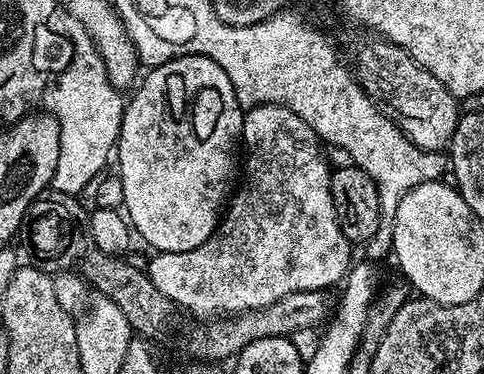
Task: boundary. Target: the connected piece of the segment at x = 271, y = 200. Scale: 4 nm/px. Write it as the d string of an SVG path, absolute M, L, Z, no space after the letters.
M266 102L260 106L250 107L244 113L241 142L245 147L245 154L247 150L247 163L244 166L242 163L241 166L242 173L243 170L247 173L247 179L244 180L243 187L241 187L241 182L238 189L234 191L233 197L222 215L219 227L213 232L213 236L209 236L209 240L205 240L205 244L201 244L201 248L193 248L189 252L152 253L150 255L152 257L151 263L145 266L145 272L152 284L165 297L170 298L172 303L179 305L180 302L185 309L192 310L199 317L196 319L199 320L211 320L216 316L244 314L247 310L260 310L295 292L326 291L328 289L327 286L336 285L335 287L338 287L346 279L347 271L353 265L353 257L351 258L352 243L347 241L347 237L341 232L341 228L337 224L337 212L335 211L333 194L331 192L332 167L330 165L327 166L327 158L323 155L323 150L325 151L324 143L313 132L313 128L309 128L309 124L305 124L305 120L301 120L301 116L297 116L297 112L293 112L287 106Z

